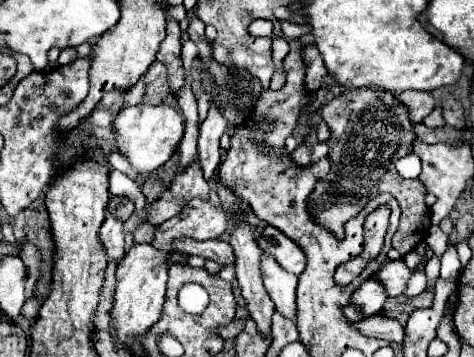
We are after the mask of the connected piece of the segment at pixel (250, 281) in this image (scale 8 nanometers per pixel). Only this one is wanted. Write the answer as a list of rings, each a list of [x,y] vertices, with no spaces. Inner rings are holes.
[[[237,221],[235,231],[231,233],[231,247],[237,257],[237,281],[247,301],[251,319],[257,323],[261,337],[271,335],[271,317],[275,313],[273,299],[265,291],[261,279],[261,249],[253,239],[253,229],[247,221]]]

